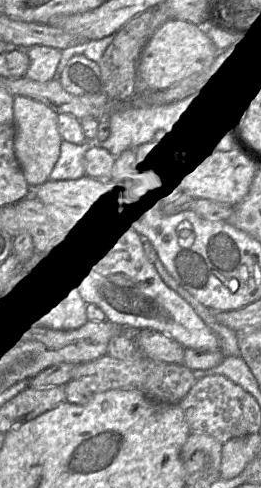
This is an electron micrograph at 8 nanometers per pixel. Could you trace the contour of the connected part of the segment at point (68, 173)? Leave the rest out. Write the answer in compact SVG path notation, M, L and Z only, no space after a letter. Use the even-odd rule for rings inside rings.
M62 140L60 157L50 174L49 180L72 180L85 175L84 156L93 146L93 141L81 144Z

